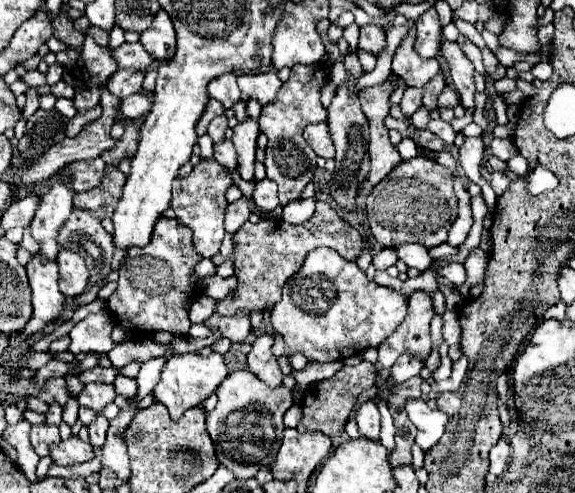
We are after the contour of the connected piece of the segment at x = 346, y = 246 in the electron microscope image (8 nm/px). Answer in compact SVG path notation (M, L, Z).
M318 202L312 218L298 226L288 224L282 218L260 220L258 224L246 222L232 236L232 242L234 242L234 276L238 278L238 286L230 296L216 302L214 312L220 316L270 310L278 302L284 282L298 272L298 266L302 266L306 254L318 246L334 248L346 260L356 260L362 250L362 236L358 234L358 230L346 224L338 216L338 212L326 202Z

